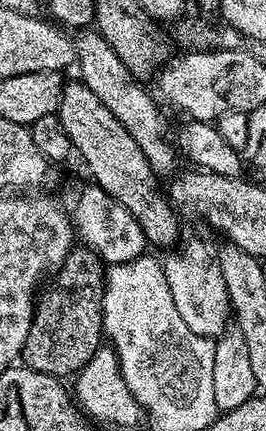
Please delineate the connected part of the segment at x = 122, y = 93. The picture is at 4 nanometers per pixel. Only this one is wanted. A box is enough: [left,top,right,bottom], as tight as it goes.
[76,30,176,174]

